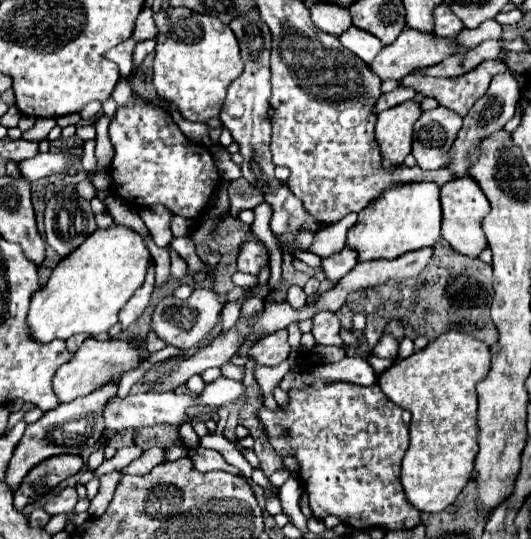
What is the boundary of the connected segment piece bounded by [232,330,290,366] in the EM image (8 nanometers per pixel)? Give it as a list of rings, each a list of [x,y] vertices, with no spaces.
[[[278,330],[278,332],[270,334],[270,336],[266,336],[264,340],[256,342],[246,356],[234,356],[232,364],[244,366],[246,360],[252,356],[262,366],[278,366],[278,364],[282,364],[288,358],[288,354],[290,354],[288,332],[286,330]]]

